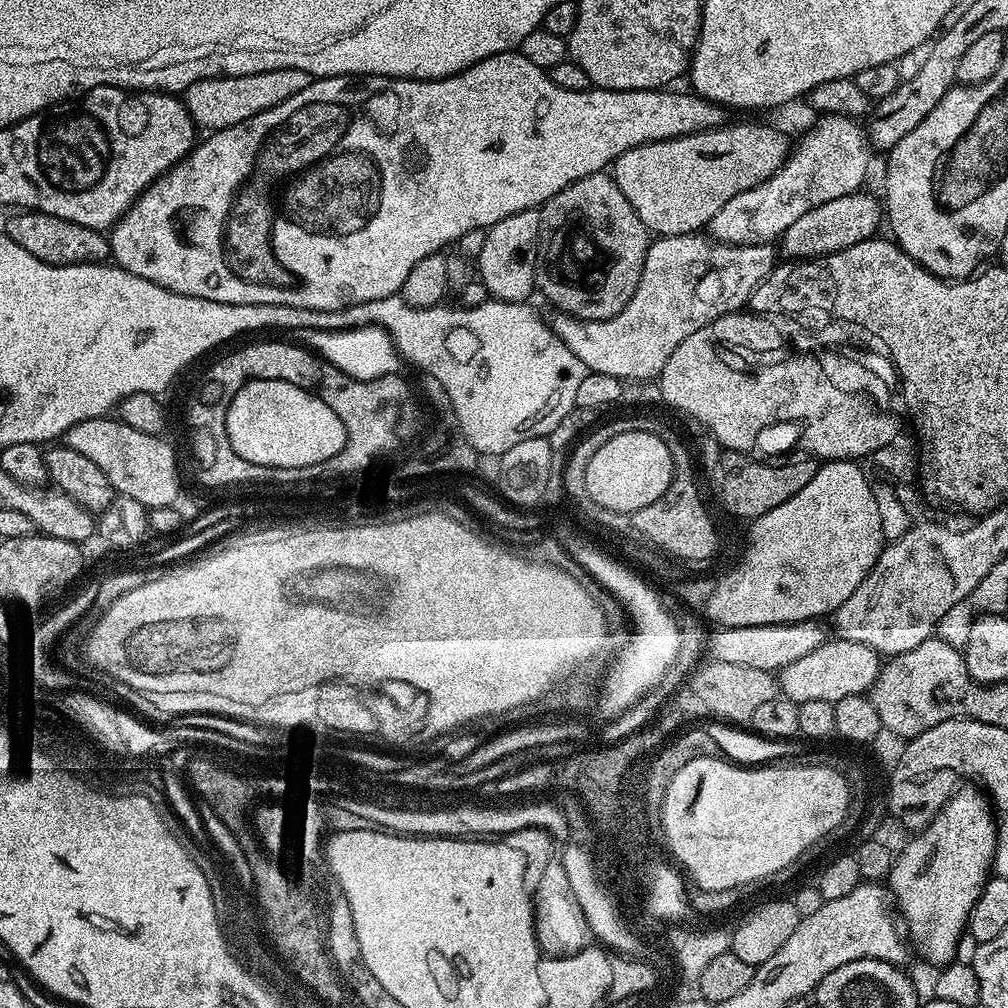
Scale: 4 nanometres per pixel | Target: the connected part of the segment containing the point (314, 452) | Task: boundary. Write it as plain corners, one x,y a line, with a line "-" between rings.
249,380
234,394
230,410
226,414
226,432
230,446
246,462
254,462
266,467
306,467
324,462
324,456
332,456
340,444
344,444
344,428
337,420
276,420
276,416
264,416
272,404
284,404
292,408
292,392
297,392
300,384
285,380

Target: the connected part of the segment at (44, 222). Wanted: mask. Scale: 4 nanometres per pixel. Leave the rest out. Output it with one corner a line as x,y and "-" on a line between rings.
20,210
2,224
2,231
22,250
34,254
47,264
98,264
107,261
110,256
110,240
104,232
86,226
78,226
78,222
66,222
62,218
54,218
50,214
42,214
31,210

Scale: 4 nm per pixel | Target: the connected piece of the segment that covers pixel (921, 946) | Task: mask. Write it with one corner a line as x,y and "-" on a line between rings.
961,786
944,803
940,813
919,834
913,835
912,841
904,849
899,849
894,866
890,870
886,887
894,897
895,907
902,920
904,915
903,923
906,925
907,935
915,951
917,948
930,963
936,964
935,966
950,964
957,959
956,947
960,944
960,935
965,935
970,910
978,894
984,889
984,881
989,879
992,872
996,821
993,805
981,789
976,786

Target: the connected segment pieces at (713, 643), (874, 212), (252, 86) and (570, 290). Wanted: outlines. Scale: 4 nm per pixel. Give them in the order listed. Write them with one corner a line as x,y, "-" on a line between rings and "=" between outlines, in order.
810,619
800,620
796,624
717,627
716,633
707,637
706,652
718,663
754,667
756,670
776,674
780,669
790,666
790,662
798,662
798,658
806,658
806,654
814,654
814,650
824,645
826,633
820,624
823,623
=
868,190
851,192
842,198
834,198
834,202
822,202
822,206
814,206
802,218
798,218
785,230
778,241
781,253
785,252
789,261
810,260
814,256
828,256
838,250
846,250
863,240
873,239
882,228
886,209
879,195
871,196
=
283,68
282,70
260,71
258,74
215,76
200,79
185,89
182,99
197,127
210,132
228,129
238,122
248,121
267,109
280,105
286,99
304,90
312,81
308,72
=
607,171
595,172
586,178
578,178
578,182
570,182
566,190
558,190
554,198
550,198
539,209
540,214
540,249
536,251
536,288
550,303
556,307
563,315
573,316
575,320
605,320
614,318
634,298
634,292
638,288
639,278
642,277
643,263
646,262
646,254
650,243
650,233
648,227
638,218
634,206
626,202
626,194
618,190
616,181
612,179

